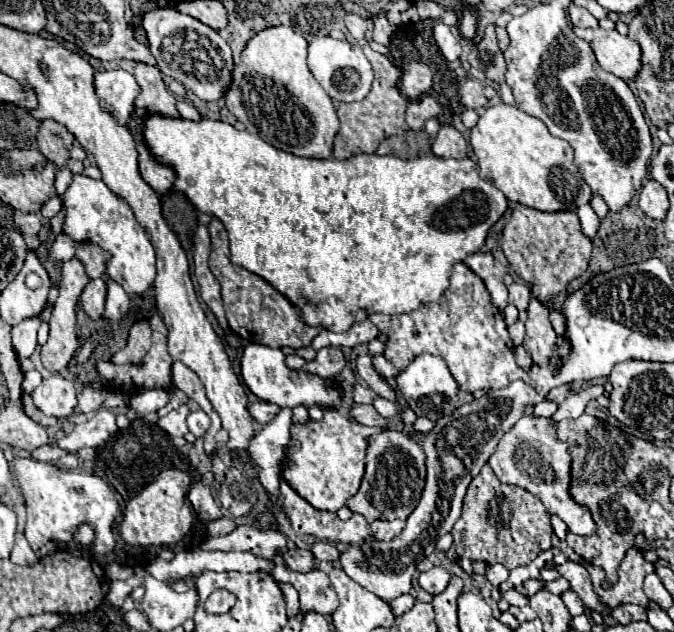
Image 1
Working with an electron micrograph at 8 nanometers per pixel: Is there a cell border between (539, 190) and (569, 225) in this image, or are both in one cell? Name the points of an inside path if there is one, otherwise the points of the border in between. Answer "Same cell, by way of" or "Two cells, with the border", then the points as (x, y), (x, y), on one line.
Two cells, with the border (512, 205), (522, 204), (526, 207), (531, 207), (532, 209), (537, 209), (538, 211), (543, 211), (546, 213), (555, 213), (558, 211), (577, 212)

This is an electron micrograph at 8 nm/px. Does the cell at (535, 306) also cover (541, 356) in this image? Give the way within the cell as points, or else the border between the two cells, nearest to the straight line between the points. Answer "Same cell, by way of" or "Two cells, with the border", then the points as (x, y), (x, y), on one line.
Same cell, by way of (542, 355)

